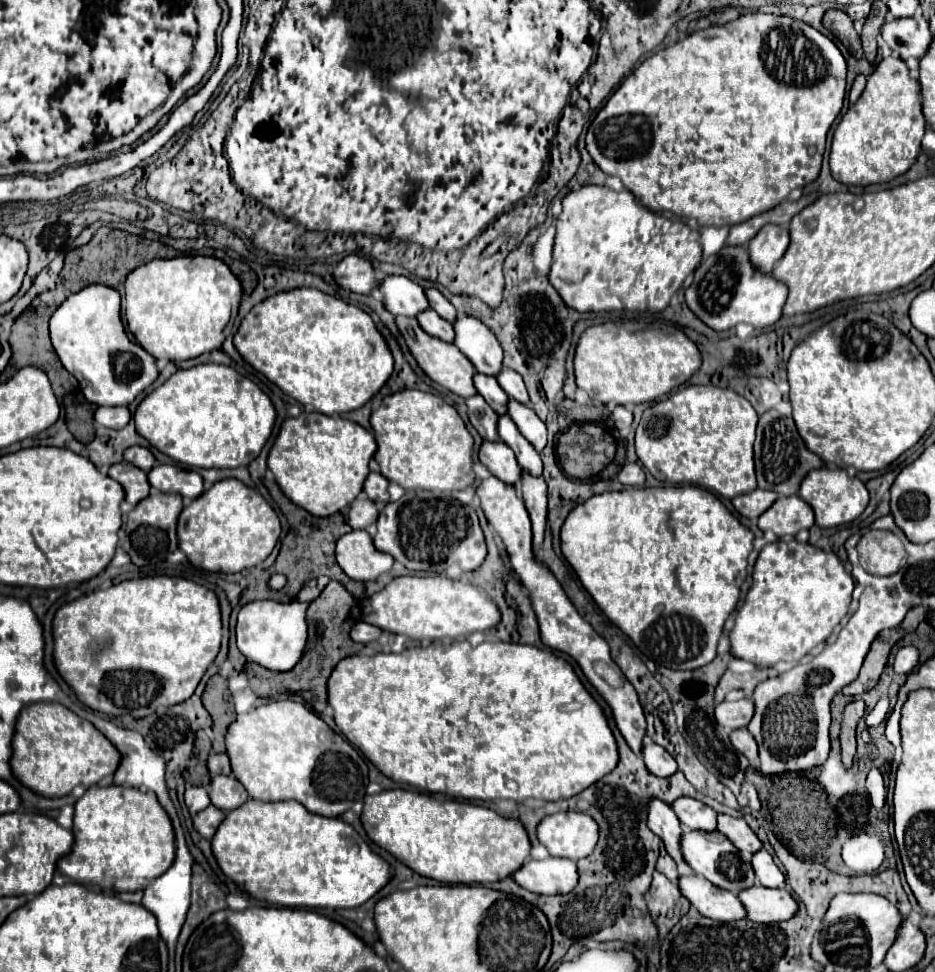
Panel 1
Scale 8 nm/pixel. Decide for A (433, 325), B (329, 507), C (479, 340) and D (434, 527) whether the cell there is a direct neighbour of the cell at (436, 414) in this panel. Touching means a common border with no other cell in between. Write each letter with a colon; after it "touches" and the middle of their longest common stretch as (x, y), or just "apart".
A: apart
B: touches (376, 443)
C: apart
D: touches (425, 489)

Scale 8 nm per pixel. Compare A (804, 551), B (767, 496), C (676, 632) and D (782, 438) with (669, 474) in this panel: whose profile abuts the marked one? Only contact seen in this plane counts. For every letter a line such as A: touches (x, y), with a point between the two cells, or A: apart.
A: apart
B: touches (744, 493)
C: touches (695, 485)
D: touches (753, 458)

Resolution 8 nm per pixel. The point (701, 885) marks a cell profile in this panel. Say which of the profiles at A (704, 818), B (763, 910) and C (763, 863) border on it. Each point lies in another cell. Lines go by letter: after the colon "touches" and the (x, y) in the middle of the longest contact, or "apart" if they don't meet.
A: apart
B: touches (743, 906)
C: apart

